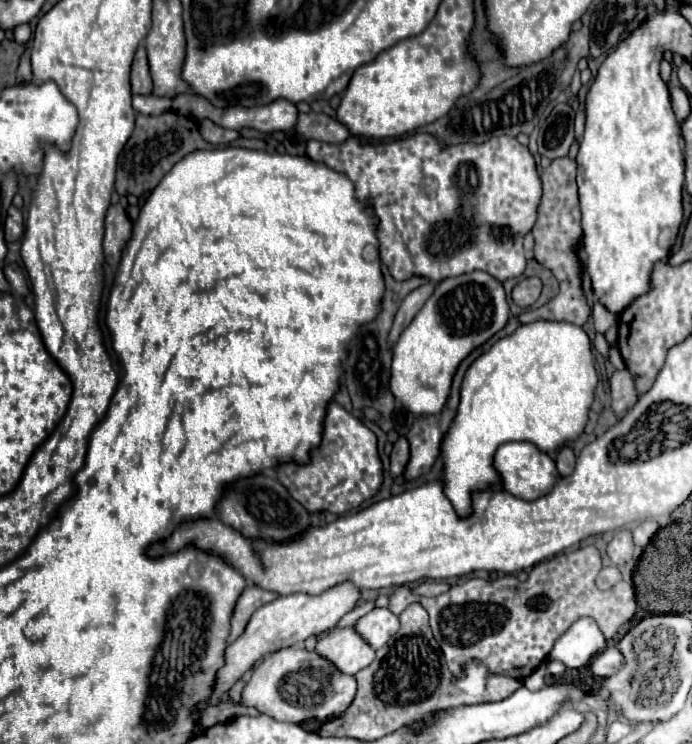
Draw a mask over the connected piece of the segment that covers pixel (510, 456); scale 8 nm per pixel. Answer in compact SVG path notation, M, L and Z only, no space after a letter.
M507 442L507 444L501 444L497 448L497 452L495 452L493 468L499 474L503 488L507 492L511 492L513 496L523 498L523 500L535 500L537 496L543 496L545 492L549 492L549 488L557 480L557 468L555 468L555 462L551 460L551 456L545 454L543 450L539 450L531 442Z

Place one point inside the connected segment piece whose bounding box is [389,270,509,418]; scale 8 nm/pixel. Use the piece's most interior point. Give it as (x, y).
(473, 306)

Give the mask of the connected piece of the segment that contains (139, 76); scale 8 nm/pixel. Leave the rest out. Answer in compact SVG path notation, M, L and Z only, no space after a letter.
M141 44L135 52L135 60L131 66L131 92L133 94L151 94L153 82L149 76L149 66L147 66L147 54L145 54L145 46Z

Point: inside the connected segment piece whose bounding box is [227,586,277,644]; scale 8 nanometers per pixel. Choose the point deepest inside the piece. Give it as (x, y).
(252, 597)

